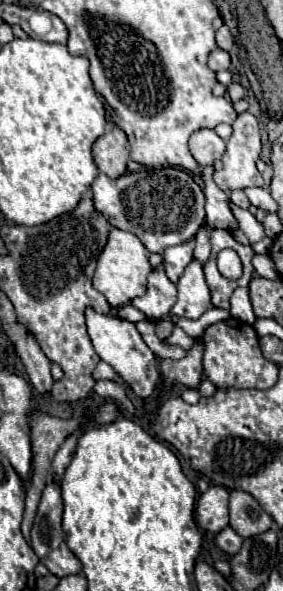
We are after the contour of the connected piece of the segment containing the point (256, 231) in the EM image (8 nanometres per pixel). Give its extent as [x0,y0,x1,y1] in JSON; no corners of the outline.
[228,201,266,243]

